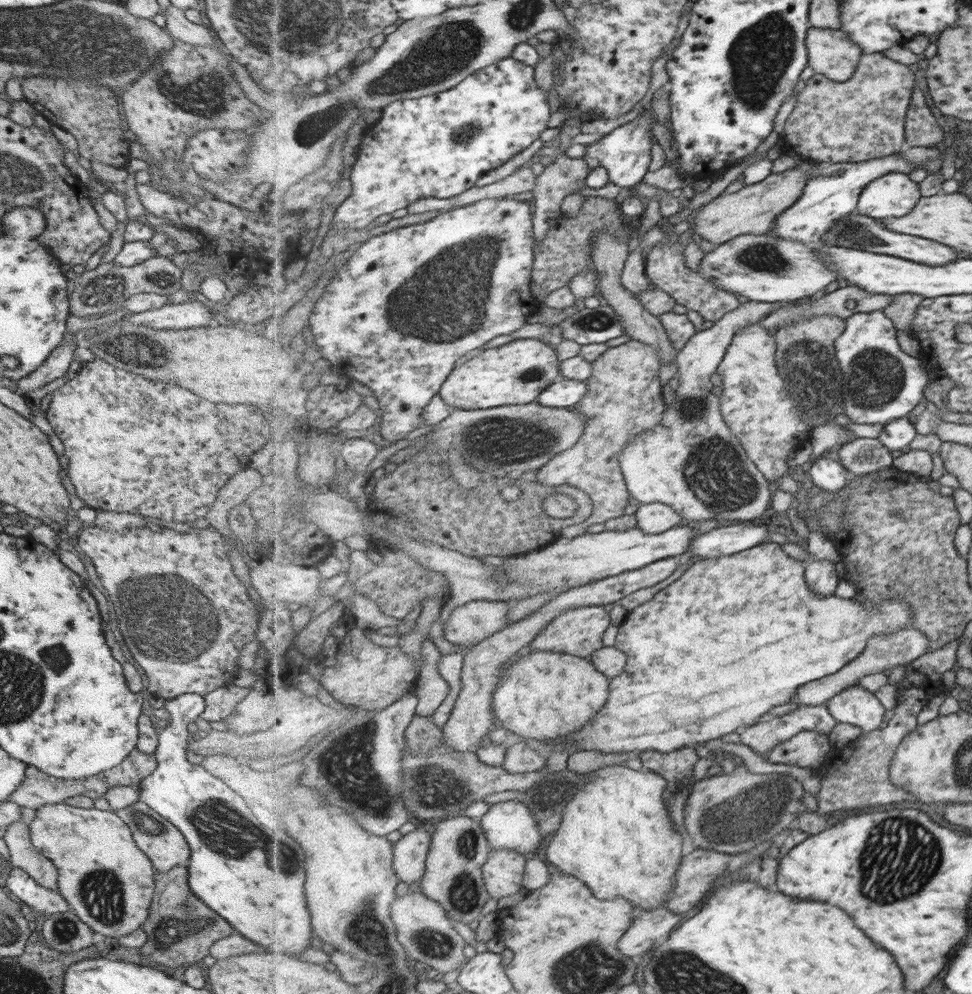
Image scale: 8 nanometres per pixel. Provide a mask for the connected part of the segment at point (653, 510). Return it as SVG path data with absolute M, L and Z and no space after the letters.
M662 503L640 504L634 513L638 527L649 534L661 534L677 526L682 516L672 506Z

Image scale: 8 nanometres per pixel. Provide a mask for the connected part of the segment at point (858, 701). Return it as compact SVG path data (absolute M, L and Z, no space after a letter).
M855 684L828 700L826 707L838 722L852 724L862 729L861 737L887 725L890 713L875 694Z

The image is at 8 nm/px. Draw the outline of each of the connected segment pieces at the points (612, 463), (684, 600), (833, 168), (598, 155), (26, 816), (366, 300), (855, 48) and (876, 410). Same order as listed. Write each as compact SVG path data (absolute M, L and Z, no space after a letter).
M632 340L627 344L611 347L601 358L594 360L592 374L586 380L587 394L571 407L585 419L580 439L531 475L536 482L547 486L570 484L581 488L594 501L593 514L585 524L573 528L579 534L571 534L569 528L569 538L587 534L587 528L593 524L604 524L623 516L623 510L629 506L632 496L622 473L620 457L630 442L634 442L642 432L652 430L663 420L667 405L659 380L659 368L663 365L660 358L653 347Z
M761 543L732 555L711 557L693 563L675 582L657 592L657 596L654 595L649 601L628 612L625 620L619 625L614 646L623 652L627 652L629 664L625 668L623 676L619 674L615 679L610 680L610 699L607 700L605 707L577 732L570 732L570 734L558 736L553 740L543 740L540 743L550 748L552 745L554 748L559 744L567 744L570 746L569 752L573 753L598 751L602 754L629 752L638 754L647 750L671 753L683 747L721 739L721 736L725 736L725 734L740 732L747 726L757 724L757 721L761 722L769 717L769 713L772 713L775 708L792 703L794 696L797 695L797 690L808 684L808 682L821 680L825 676L831 676L839 672L846 664L861 656L872 636L896 633L911 622L910 604L905 599L885 601L878 608L873 609L871 606L861 605L861 603L851 598L841 599L834 594L820 596L817 592L809 589L809 585L806 583L806 567L806 562L793 559L781 548L781 544L777 543Z
M896 153L879 159L871 159L860 163L826 163L808 181L802 198L797 200L787 212L779 216L775 228L769 234L783 237L787 241L820 245L823 234L831 231L837 221L857 212L858 202L865 187L877 177L885 176L888 172L911 174L918 168L910 160Z
M639 114L635 119L613 129L607 133L602 139L586 146L586 157L596 158L600 162L600 166L605 167L610 174L610 182L622 188L623 192L641 183L645 174L649 172L649 164L651 164L651 146L653 146L653 122L651 116Z
M22 807L21 818L11 823L3 833L2 839L7 846L8 862L20 868L38 885L46 889L56 890L57 871L55 865L31 842L28 824L35 817L33 809Z
M505 198L481 200L471 203L465 207L459 207L443 213L430 221L414 226L405 226L372 237L354 249L352 256L341 267L341 270L329 282L321 298L316 299L315 306L305 306L300 313L295 327L302 328L312 333L314 346L320 351L322 357L327 360L332 368L339 371L348 380L366 384L373 392L382 410L382 422L379 434L389 442L403 440L409 432L425 426L422 418L425 406L435 396L440 394L443 383L449 378L454 367L458 364L459 358L465 353L482 348L495 336L511 336L511 332L519 332L532 314L540 307L541 300L537 299L532 292L535 264L535 226L534 215L531 216L531 206L526 201L506 200Z
M811 27L807 35L809 64L817 74L824 74L827 78L837 82L847 82L858 67L863 50L854 40L849 38L845 30L832 28Z
M884 311L859 312L846 319L846 331L838 339L835 348L844 374L844 406L849 420L859 424L889 424L907 416L921 404L923 390L930 382L928 369L923 358L909 356L901 350L897 329L894 321Z

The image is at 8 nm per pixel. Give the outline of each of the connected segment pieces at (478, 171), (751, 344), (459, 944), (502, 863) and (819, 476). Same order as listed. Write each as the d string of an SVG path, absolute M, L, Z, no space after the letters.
M511 56L474 72L471 76L463 80L463 82L455 86L455 88L450 88L445 92L433 93L431 96L424 96L420 99L398 100L388 104L379 122L375 123L373 128L373 134L375 134L375 136L369 138L369 132L367 132L367 136L363 137L362 143L359 145L358 157L350 172L350 179L352 182L351 196L349 196L335 212L330 229L339 231L340 233L344 233L351 229L367 229L375 218L379 218L379 216L385 214L393 214L393 212L397 212L397 210L401 210L401 208L406 209L409 204L413 204L413 202L417 202L417 200L425 198L451 199L461 194L461 192L473 188L475 182L477 182L485 172L503 166L503 164L505 164L507 160L511 160L515 154L519 154L519 152L523 152L527 146L531 146L531 144L549 128L547 122L549 122L549 118L551 118L551 106L549 106L547 90L539 88L538 84L535 82L534 68L535 66L525 64Z
M752 324L735 336L716 372L723 382L723 390L719 397L726 423L731 432L742 441L745 452L748 452L747 456L757 465L769 483L775 483L777 478L781 478L789 470L787 465L789 454L793 454L805 443L811 443L809 436L813 436L813 429L809 424L803 422L794 396L791 396L786 380L783 380L781 372L779 372L778 350L777 339L775 339L775 335L769 336L769 329L760 324Z
M408 890L406 894L395 897L390 911L398 928L398 939L413 963L420 960L423 964L433 964L443 973L465 968L465 962L469 960L465 957L467 942L453 928L454 921L439 901L431 899L421 890Z
M493 850L482 868L490 895L499 899L517 894L525 887L527 861L528 858L516 850Z
M824 455L810 466L808 474L814 485L821 490L839 492L849 484L853 474L840 462L835 461L830 455Z

